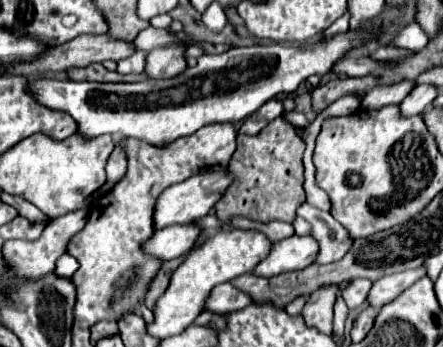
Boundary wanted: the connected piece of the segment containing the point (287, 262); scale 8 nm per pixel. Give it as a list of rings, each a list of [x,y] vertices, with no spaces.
[[[292,235],[272,243],[272,251],[254,267],[252,273],[258,273],[258,277],[274,277],[278,273],[306,269],[314,263],[316,255],[318,243],[312,237]]]

